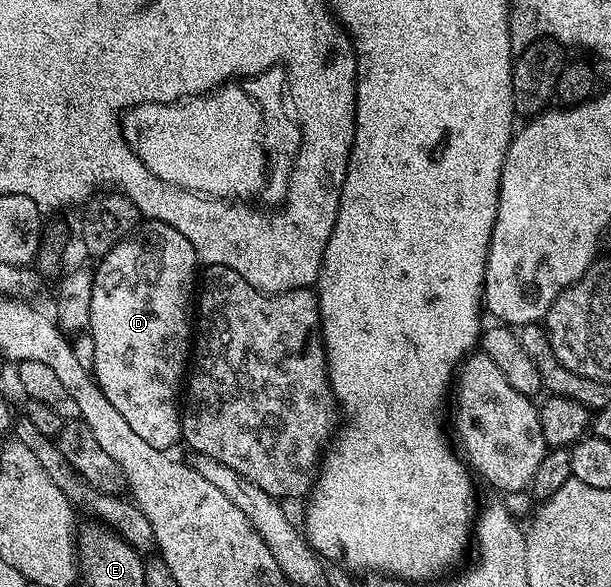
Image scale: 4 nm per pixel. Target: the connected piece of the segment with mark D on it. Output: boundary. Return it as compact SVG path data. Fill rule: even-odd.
M148 220L139 229L120 241L109 254L105 254L103 258L99 259L97 266L100 267L95 267L92 275L90 320L88 321L88 330L91 331L94 338L93 371L95 380L100 385L100 390L106 396L106 400L110 400L110 404L114 404L114 408L118 408L118 413L125 418L126 424L130 424L130 428L134 428L134 432L138 432L138 436L142 436L142 440L146 440L146 444L154 444L154 448L159 450L171 451L173 449L172 445L176 441L179 443L182 438L180 432L182 406L178 399L182 394L182 383L185 381L186 367L190 362L190 347L194 342L194 295L198 290L198 259L196 253L190 244L190 240L186 240L186 236L182 236L182 232L178 232L178 228L174 228L165 222Z

